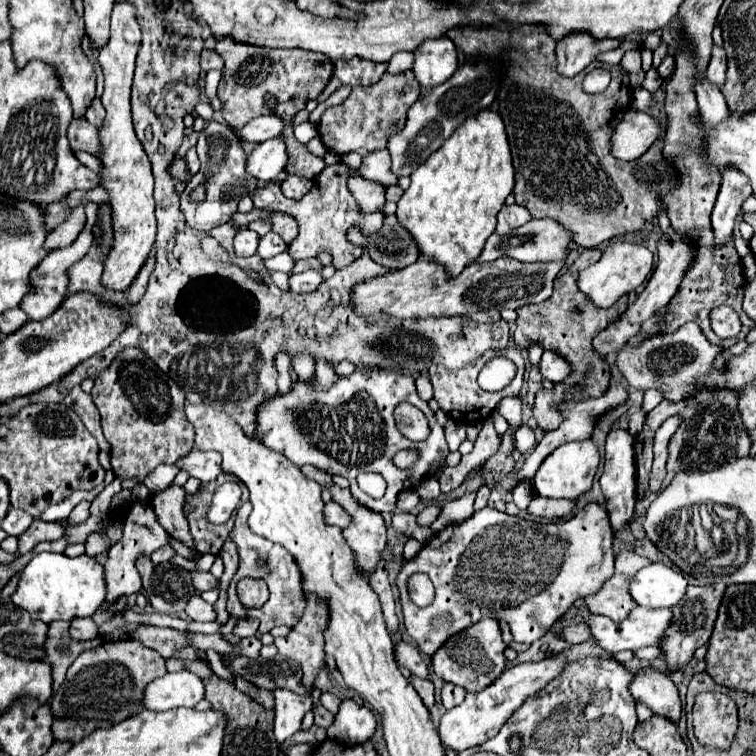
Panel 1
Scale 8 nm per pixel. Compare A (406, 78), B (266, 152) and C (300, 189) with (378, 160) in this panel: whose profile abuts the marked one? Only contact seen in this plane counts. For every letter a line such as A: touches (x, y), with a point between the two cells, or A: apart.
A: touches (374, 150)
B: apart
C: apart

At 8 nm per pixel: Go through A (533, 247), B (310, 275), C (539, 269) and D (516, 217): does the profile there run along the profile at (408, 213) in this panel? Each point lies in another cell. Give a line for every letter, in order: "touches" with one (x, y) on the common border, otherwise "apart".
A: touches (483, 245)
B: apart
C: touches (443, 266)
D: touches (496, 217)

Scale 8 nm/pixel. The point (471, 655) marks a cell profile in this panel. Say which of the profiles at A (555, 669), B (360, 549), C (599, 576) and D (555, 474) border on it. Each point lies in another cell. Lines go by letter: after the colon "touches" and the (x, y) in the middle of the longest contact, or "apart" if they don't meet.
A: touches (489, 684)
B: apart
C: touches (464, 630)
D: apart

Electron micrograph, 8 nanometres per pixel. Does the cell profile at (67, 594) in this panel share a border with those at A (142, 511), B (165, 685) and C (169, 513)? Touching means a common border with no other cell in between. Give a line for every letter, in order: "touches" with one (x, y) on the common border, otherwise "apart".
A: touches (105, 583)
B: apart
C: apart

